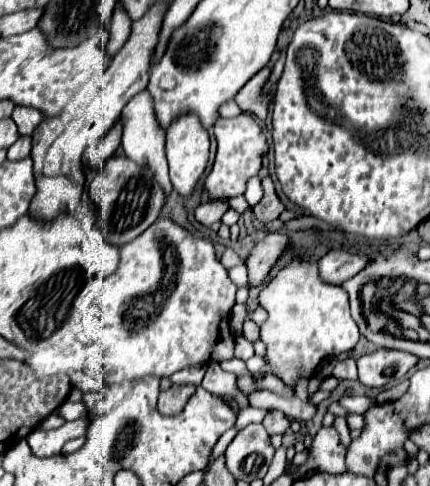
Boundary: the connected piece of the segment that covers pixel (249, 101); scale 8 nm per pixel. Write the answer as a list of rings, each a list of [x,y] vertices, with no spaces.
[[[270,67],[260,69],[260,73],[256,73],[256,77],[252,77],[234,97],[234,101],[240,105],[242,111],[250,111],[260,119],[264,119],[268,111],[268,97],[260,95],[260,89],[266,83],[268,75],[270,75]]]

